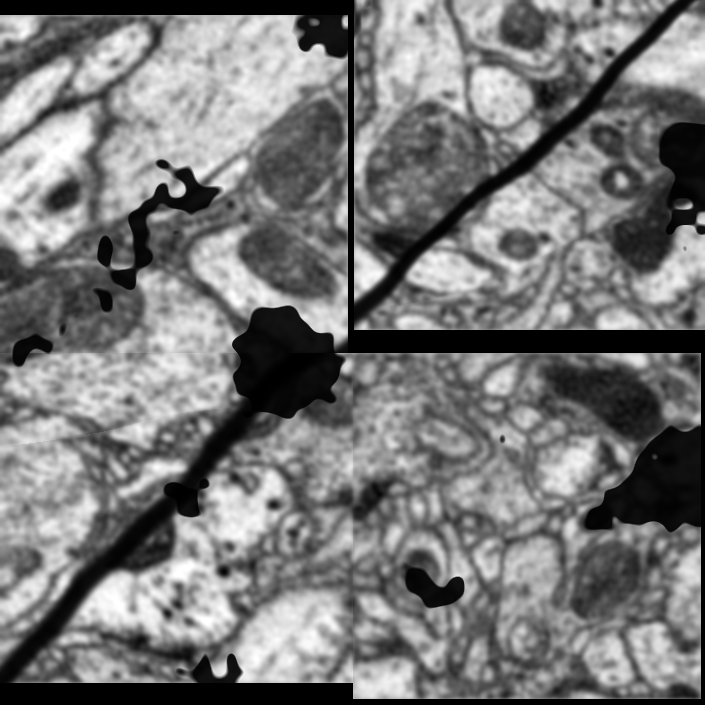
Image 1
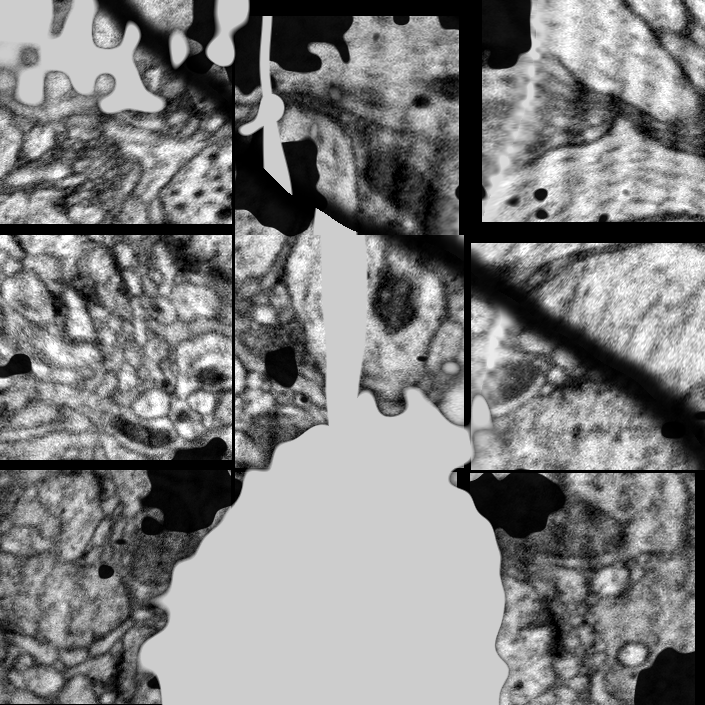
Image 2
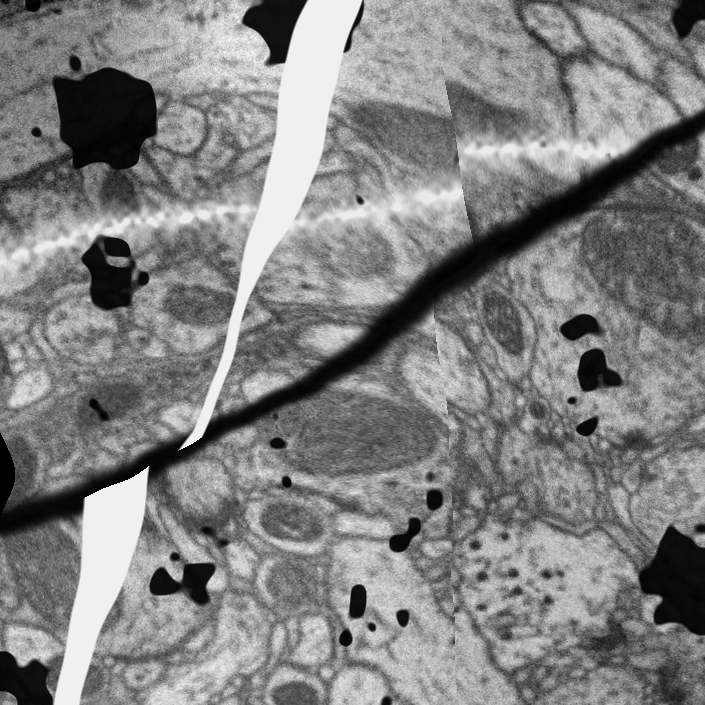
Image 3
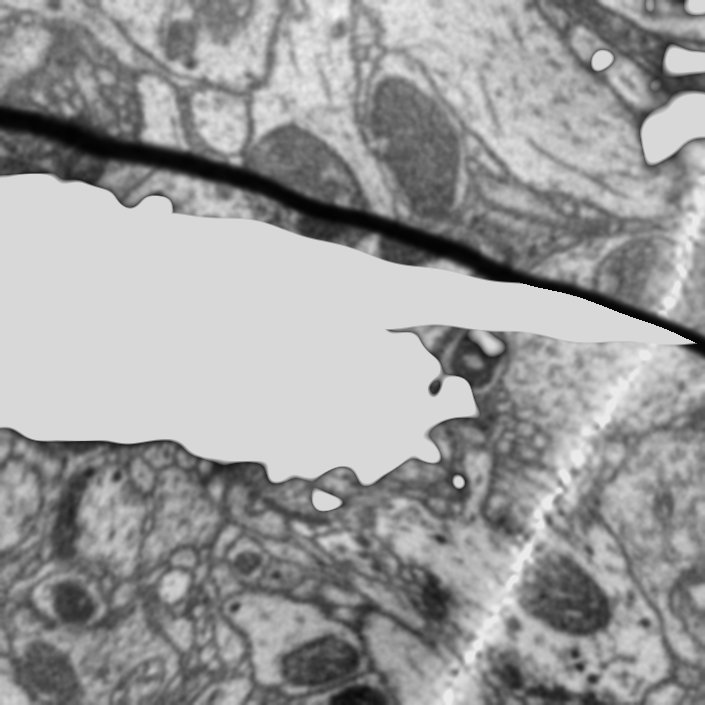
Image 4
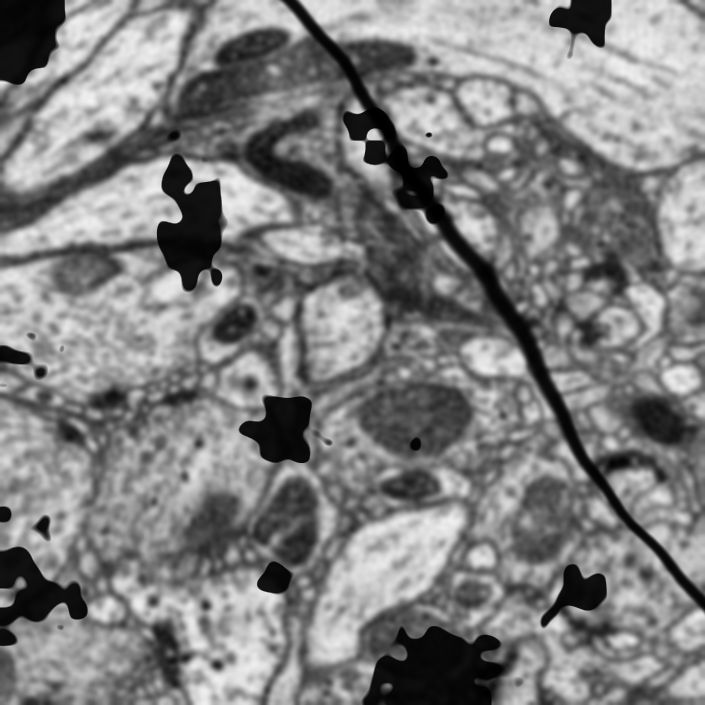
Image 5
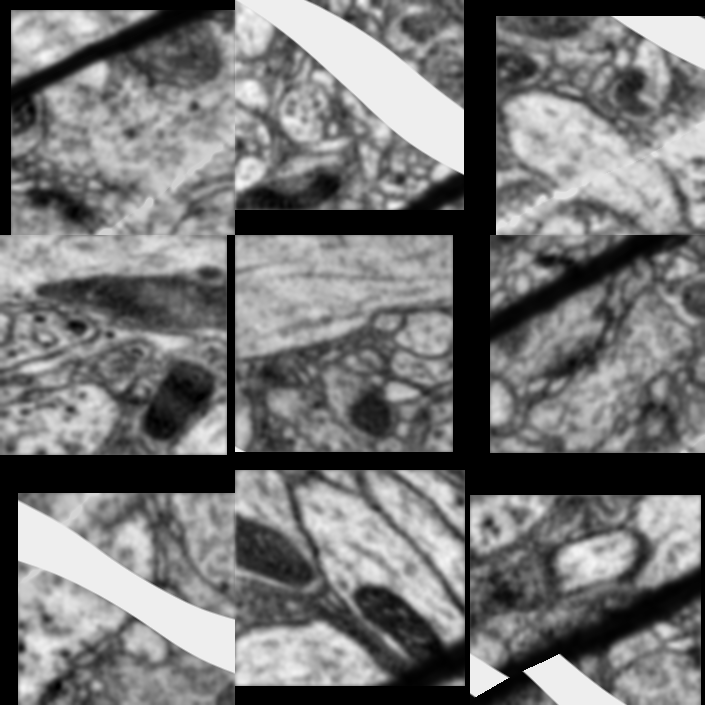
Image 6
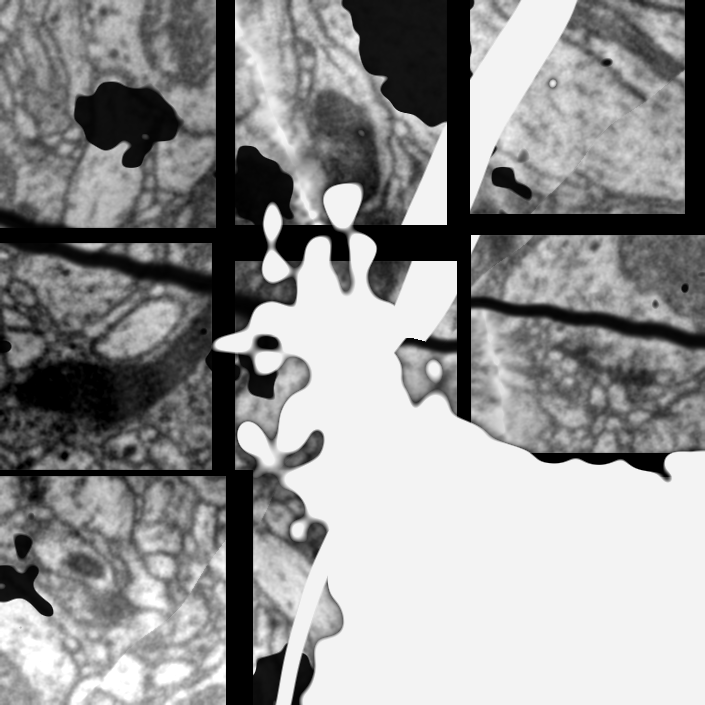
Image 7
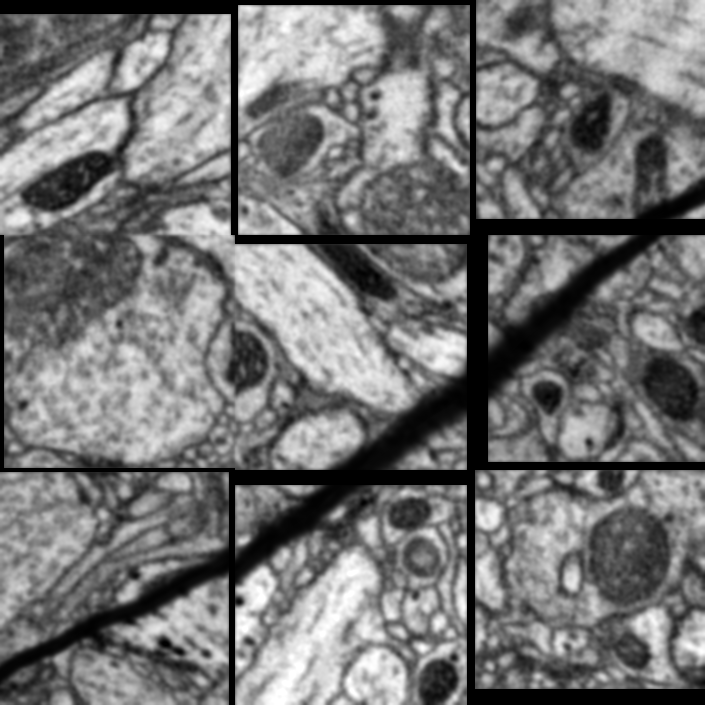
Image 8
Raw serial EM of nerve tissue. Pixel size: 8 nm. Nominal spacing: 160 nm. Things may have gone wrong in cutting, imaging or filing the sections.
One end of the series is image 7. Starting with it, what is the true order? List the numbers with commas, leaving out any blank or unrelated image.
7, 4, 1, 8, 3, 6, 5, 2

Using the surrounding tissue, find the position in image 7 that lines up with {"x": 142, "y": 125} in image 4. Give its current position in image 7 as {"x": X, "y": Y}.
{"x": 98, "y": 155}

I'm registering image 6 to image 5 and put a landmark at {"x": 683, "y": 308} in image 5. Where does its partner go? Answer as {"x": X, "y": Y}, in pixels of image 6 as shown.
{"x": 239, "y": 89}

